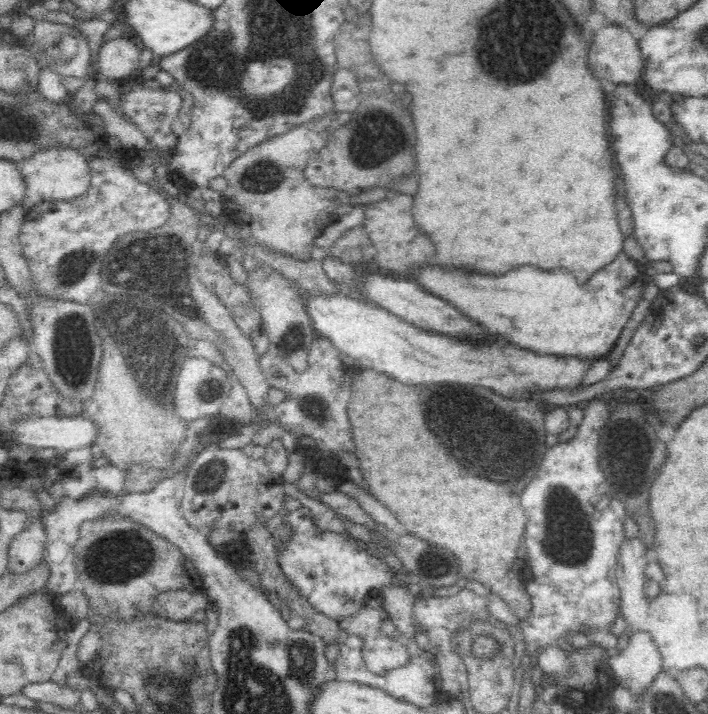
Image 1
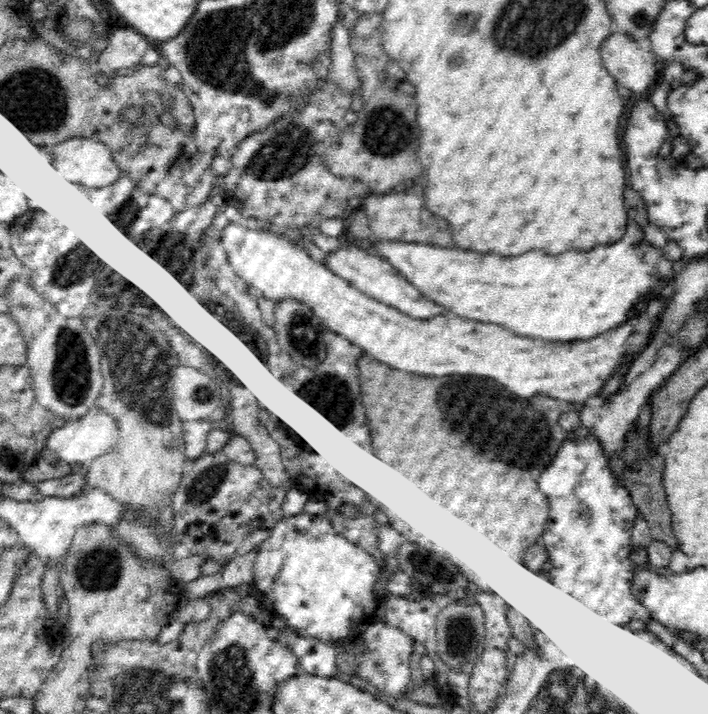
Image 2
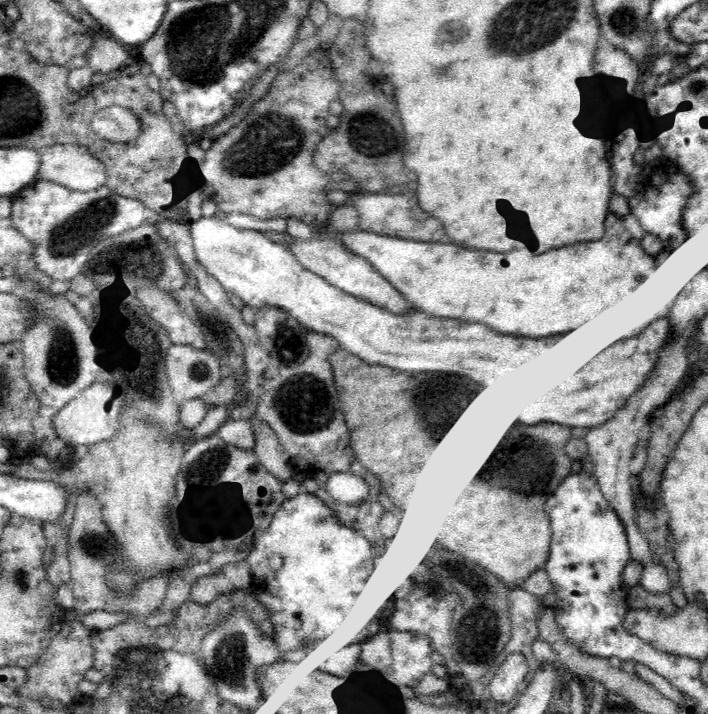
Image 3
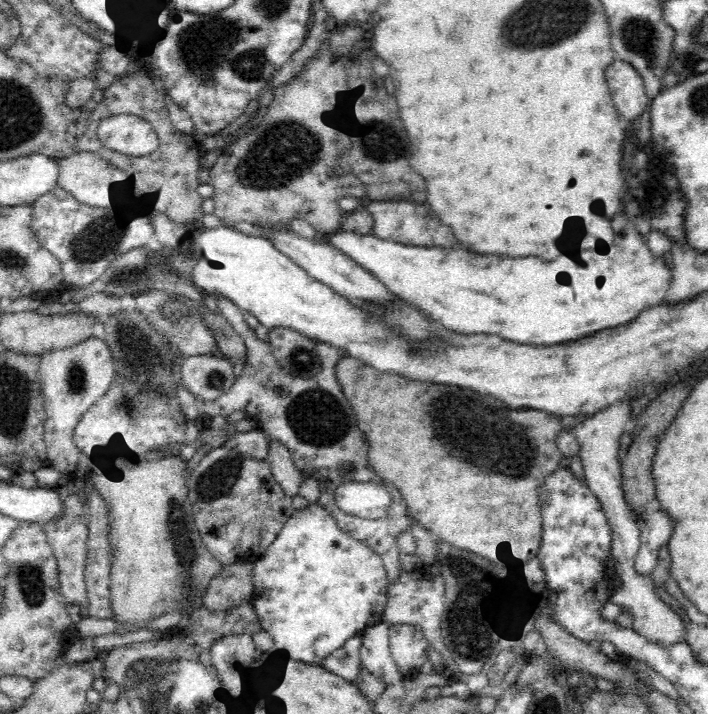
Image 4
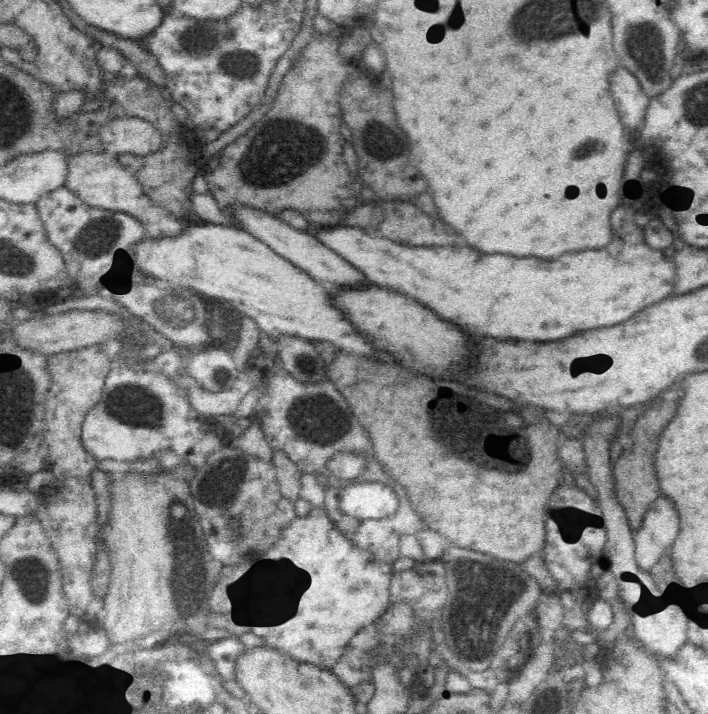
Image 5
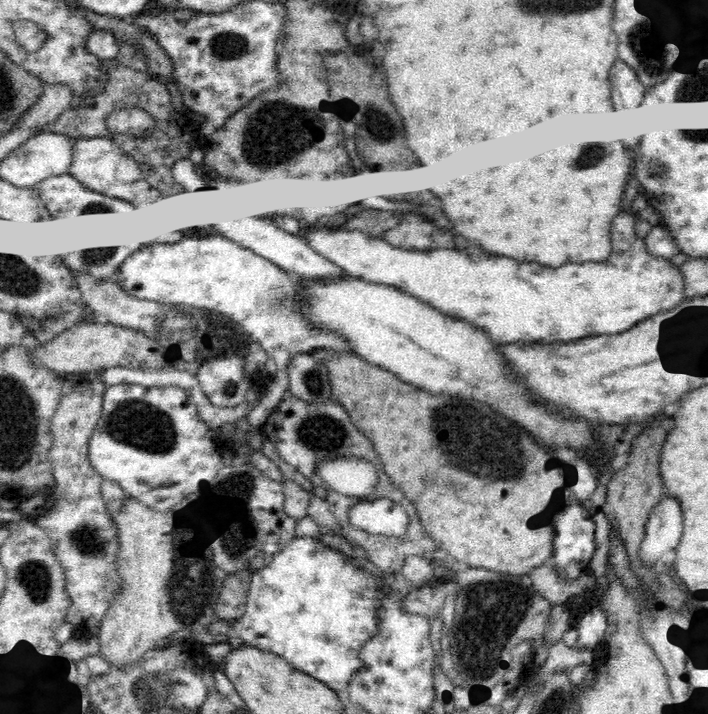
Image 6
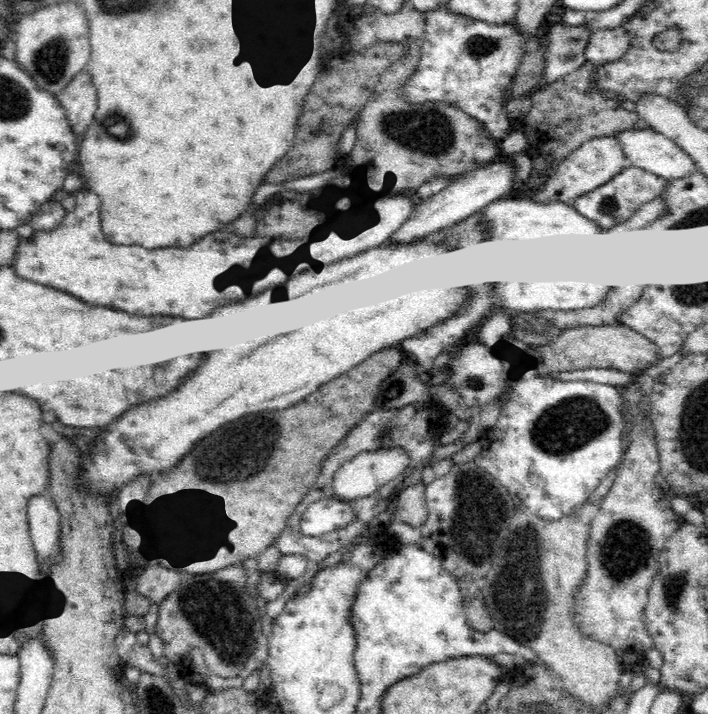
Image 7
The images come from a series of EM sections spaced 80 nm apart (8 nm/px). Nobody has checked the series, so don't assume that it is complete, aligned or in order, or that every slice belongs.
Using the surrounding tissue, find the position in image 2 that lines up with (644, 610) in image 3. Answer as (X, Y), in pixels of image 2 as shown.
(648, 579)

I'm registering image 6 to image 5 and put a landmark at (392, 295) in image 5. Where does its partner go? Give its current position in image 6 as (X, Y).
(392, 298)

